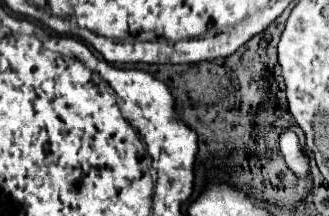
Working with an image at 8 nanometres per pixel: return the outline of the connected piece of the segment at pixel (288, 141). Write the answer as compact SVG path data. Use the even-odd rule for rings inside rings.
M285 130L285 132L281 134L279 148L281 148L281 154L283 154L285 162L287 162L287 168L293 170L297 178L307 178L307 176L311 176L309 156L305 154L303 146L299 144L299 138L297 138L295 132Z

